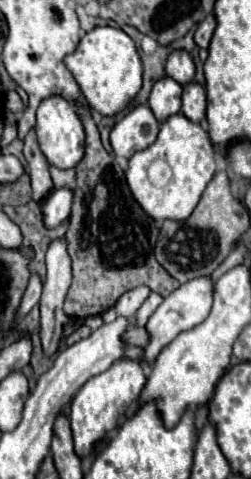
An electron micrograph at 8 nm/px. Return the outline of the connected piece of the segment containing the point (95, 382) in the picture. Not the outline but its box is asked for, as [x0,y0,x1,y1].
[70,359,146,457]

